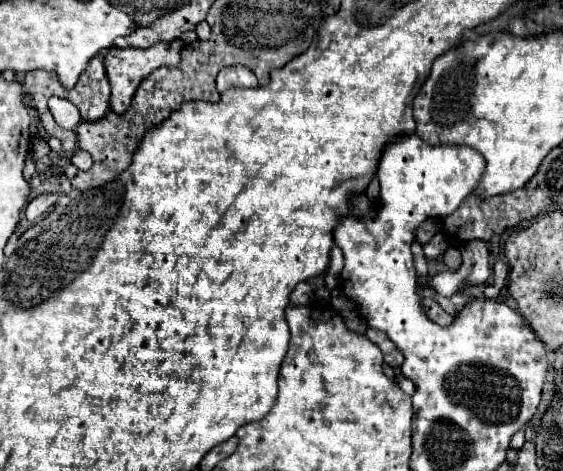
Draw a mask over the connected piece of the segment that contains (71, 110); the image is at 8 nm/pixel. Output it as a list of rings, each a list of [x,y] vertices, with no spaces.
[[[50,97],[48,107],[50,107],[50,111],[52,111],[52,115],[60,127],[70,130],[80,125],[80,113],[78,113],[76,105],[70,103],[68,99]]]

